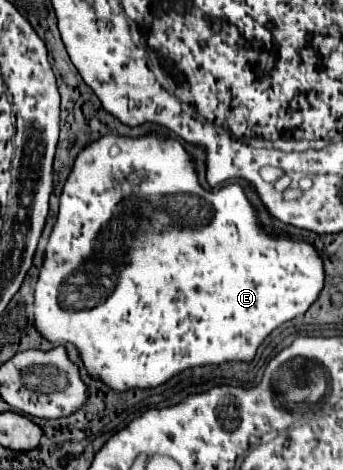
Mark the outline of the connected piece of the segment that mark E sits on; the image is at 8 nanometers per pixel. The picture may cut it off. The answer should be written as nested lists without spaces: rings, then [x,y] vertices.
[[[157,134],[141,138],[123,138],[123,136],[103,136],[97,142],[81,150],[75,160],[75,166],[63,186],[59,216],[53,226],[45,260],[39,272],[35,286],[35,326],[37,330],[55,344],[71,342],[77,346],[87,372],[107,384],[111,390],[129,390],[129,388],[155,388],[167,382],[173,374],[203,364],[223,364],[227,360],[245,360],[249,362],[255,356],[259,344],[283,322],[303,316],[307,308],[317,300],[323,288],[323,262],[317,256],[317,250],[307,242],[295,242],[291,238],[271,238],[257,224],[257,212],[249,204],[243,188],[239,184],[227,184],[223,188],[205,190],[197,182],[195,166],[191,156],[183,146],[173,138],[159,138]]]

